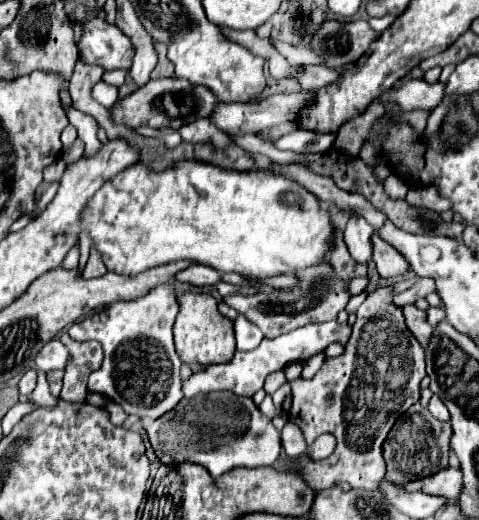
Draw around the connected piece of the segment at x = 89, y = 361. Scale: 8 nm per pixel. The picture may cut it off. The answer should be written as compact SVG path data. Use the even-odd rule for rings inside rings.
M58 337L68 351L72 353L72 361L64 369L62 379L62 393L60 397L68 403L84 403L88 395L88 373L96 371L103 361L103 350L99 342L89 341L87 343L76 343L70 337Z

